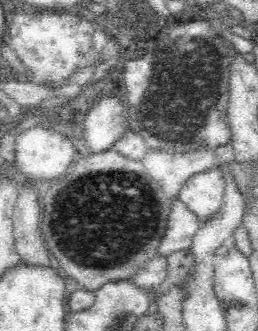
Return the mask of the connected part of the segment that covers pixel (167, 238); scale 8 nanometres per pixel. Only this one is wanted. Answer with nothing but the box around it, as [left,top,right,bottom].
[155,200,200,260]

